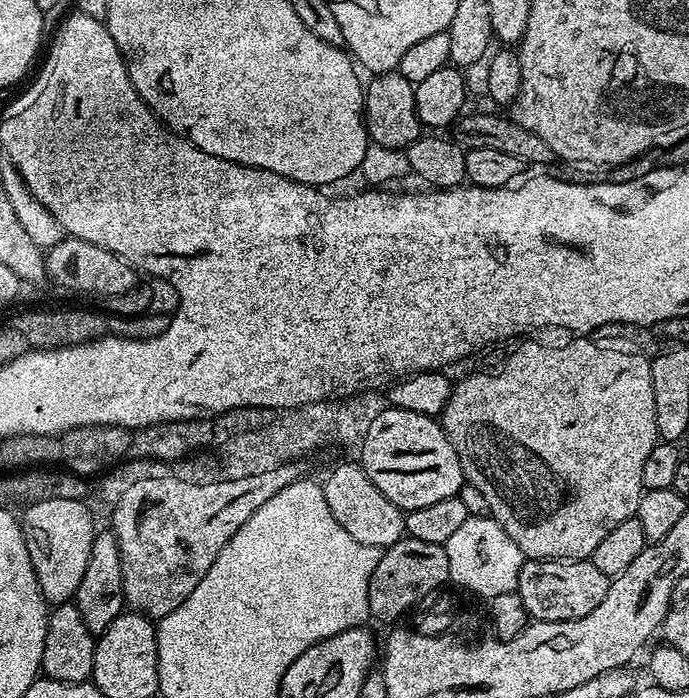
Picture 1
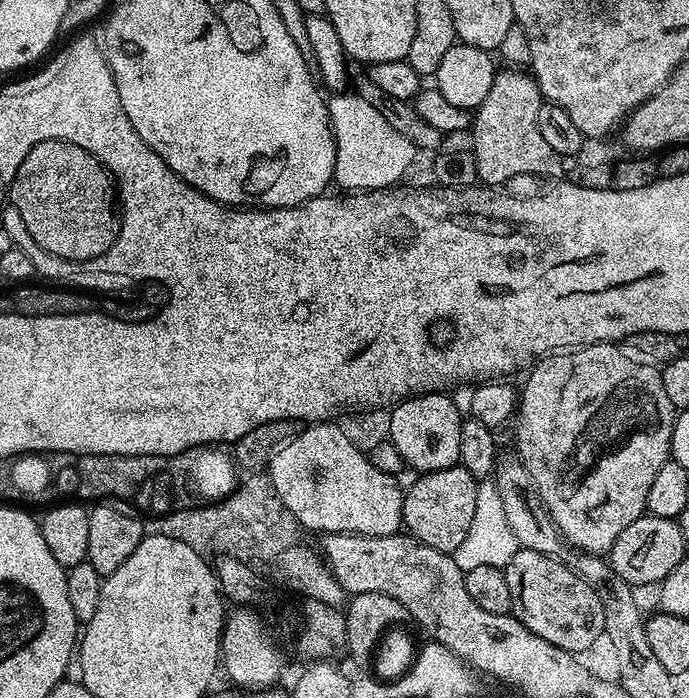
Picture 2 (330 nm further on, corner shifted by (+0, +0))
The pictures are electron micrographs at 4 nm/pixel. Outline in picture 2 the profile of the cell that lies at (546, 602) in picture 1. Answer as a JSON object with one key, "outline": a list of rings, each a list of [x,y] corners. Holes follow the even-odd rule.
{"outline":[[[521,547],[514,554],[514,558],[510,558],[507,568],[504,569],[504,577],[506,586],[510,586],[511,615],[520,620],[522,626],[526,626],[526,630],[538,634],[538,638],[544,638],[546,642],[575,654],[584,654],[582,652],[586,651],[596,639],[601,639],[604,631],[604,615],[598,594],[588,585],[588,581],[583,580],[573,568],[567,568],[561,560]]]}

